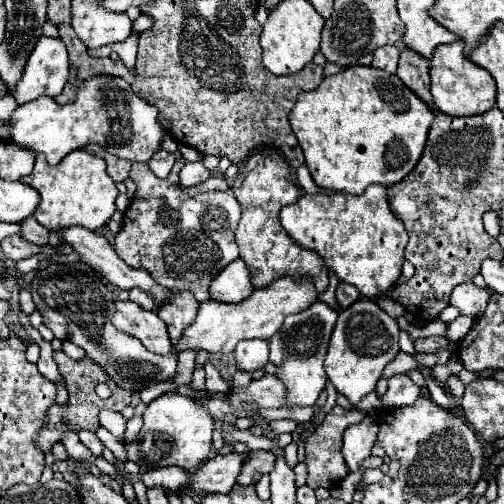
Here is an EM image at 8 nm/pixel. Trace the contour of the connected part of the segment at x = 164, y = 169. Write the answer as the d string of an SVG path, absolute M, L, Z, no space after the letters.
M158 150L156 156L154 156L154 160L150 162L150 166L152 166L152 172L158 178L166 178L168 172L172 170L172 166L174 166L174 154L168 154L164 150Z

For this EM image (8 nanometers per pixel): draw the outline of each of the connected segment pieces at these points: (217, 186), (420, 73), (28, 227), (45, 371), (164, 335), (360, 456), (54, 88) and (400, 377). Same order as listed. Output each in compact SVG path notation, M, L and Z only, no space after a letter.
M212 176L208 184L196 186L196 188L184 188L184 190L186 190L190 196L194 196L196 192L204 192L204 190L220 190L220 192L226 192L226 190L230 190L230 186L228 186L228 180L226 180L226 178L222 178L222 176Z
M398 44L400 50L400 64L398 64L398 76L400 80L422 100L426 100L430 106L432 104L432 96L430 96L430 74L428 74L428 60L424 56L420 56L418 52L414 52L412 48Z
M30 216L22 222L22 236L36 246L46 246L48 244L48 234L50 234L50 230L44 228L42 224L38 224L38 220L34 216Z
M38 340L38 345L40 347L40 358L37 362L38 372L42 376L46 376L48 380L52 382L62 382L60 378L60 372L58 372L58 366L54 361L51 343L45 340Z
M116 300L116 314L112 316L112 324L120 332L136 336L150 352L172 354L166 324L160 322L160 316L154 310L148 312L132 300Z
M366 416L360 424L348 426L344 432L342 454L350 472L360 470L360 464L370 456L372 444L376 440L376 420Z
M42 36L32 50L24 74L14 94L18 104L26 104L40 96L58 96L68 80L68 50L62 38Z
M394 374L392 378L388 378L388 390L384 396L380 396L380 402L384 408L412 406L420 392L420 386L412 382L408 374Z

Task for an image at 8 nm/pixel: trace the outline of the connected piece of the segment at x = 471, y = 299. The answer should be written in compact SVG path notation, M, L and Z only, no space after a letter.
M466 282L452 290L450 306L458 308L460 314L464 316L478 318L480 314L484 314L484 306L488 304L488 300L490 300L490 294L486 288L476 288L474 284Z

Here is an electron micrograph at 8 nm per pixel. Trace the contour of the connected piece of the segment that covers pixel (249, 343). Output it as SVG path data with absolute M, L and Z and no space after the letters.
M242 340L234 350L236 366L240 370L258 370L268 364L268 342L266 340Z

